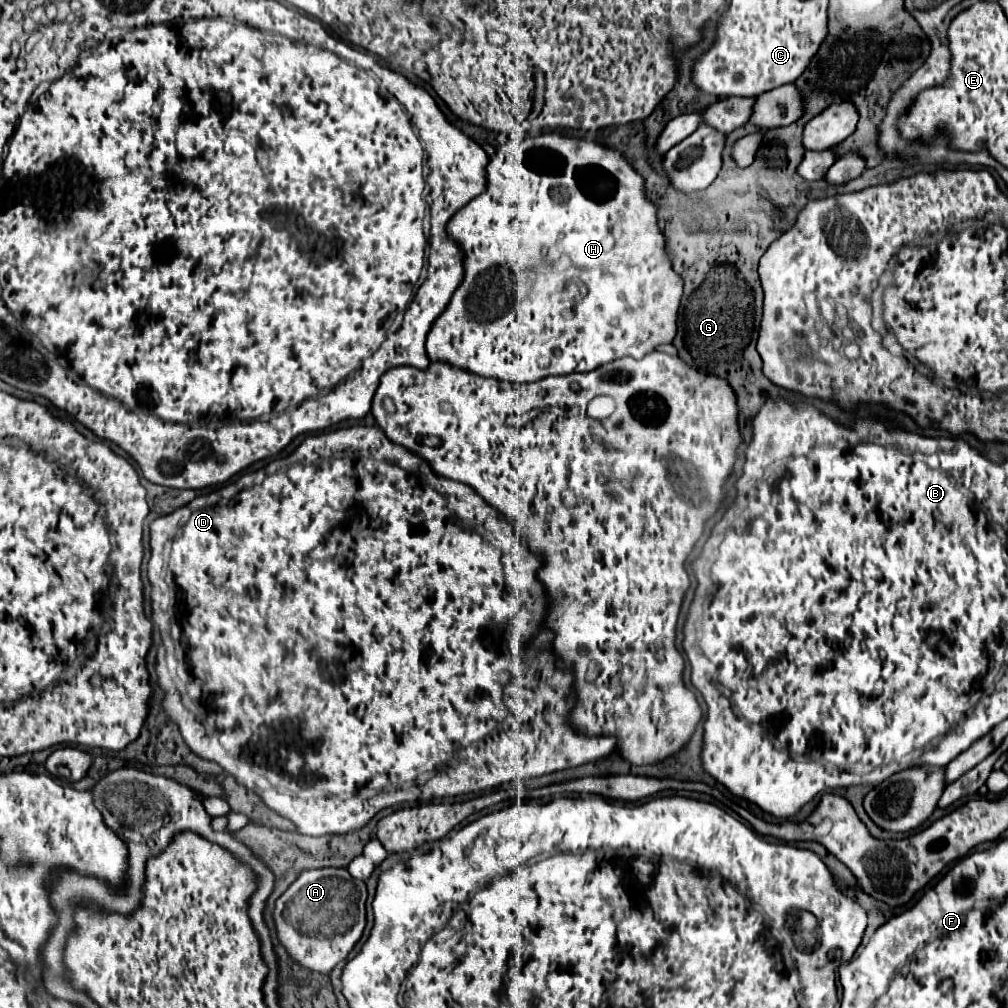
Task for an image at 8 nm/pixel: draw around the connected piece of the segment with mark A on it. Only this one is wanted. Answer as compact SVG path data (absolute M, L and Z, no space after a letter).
M347 869L303 871L275 901L273 921L277 939L297 965L317 973L331 973L361 939L365 929L365 901L365 883L351 877Z

